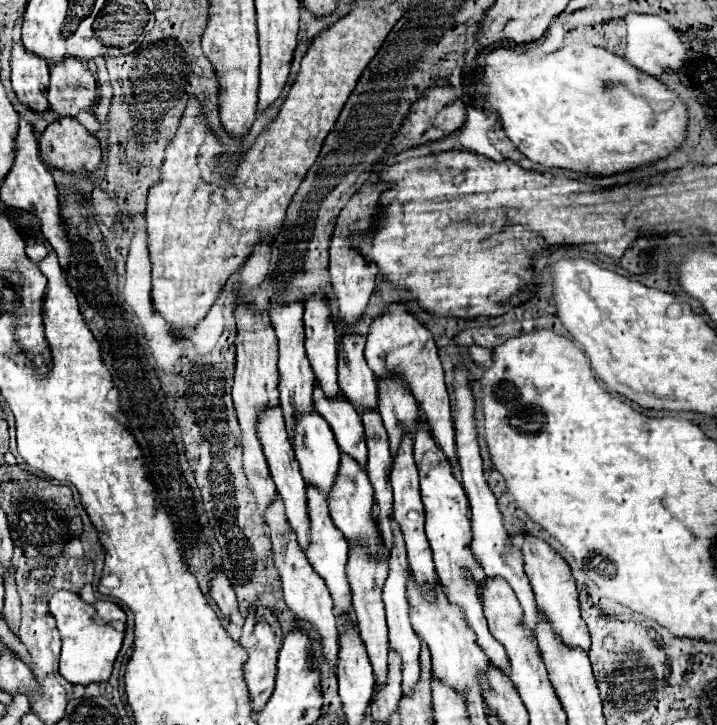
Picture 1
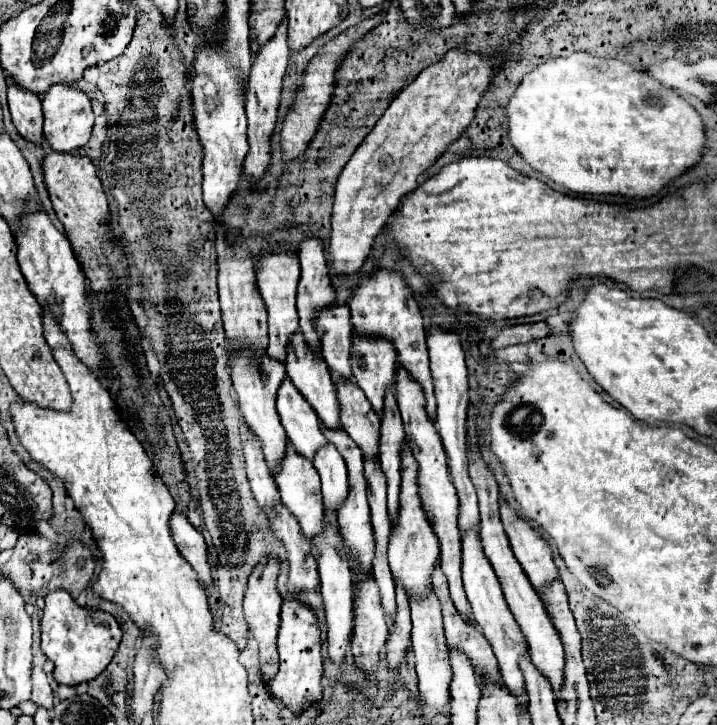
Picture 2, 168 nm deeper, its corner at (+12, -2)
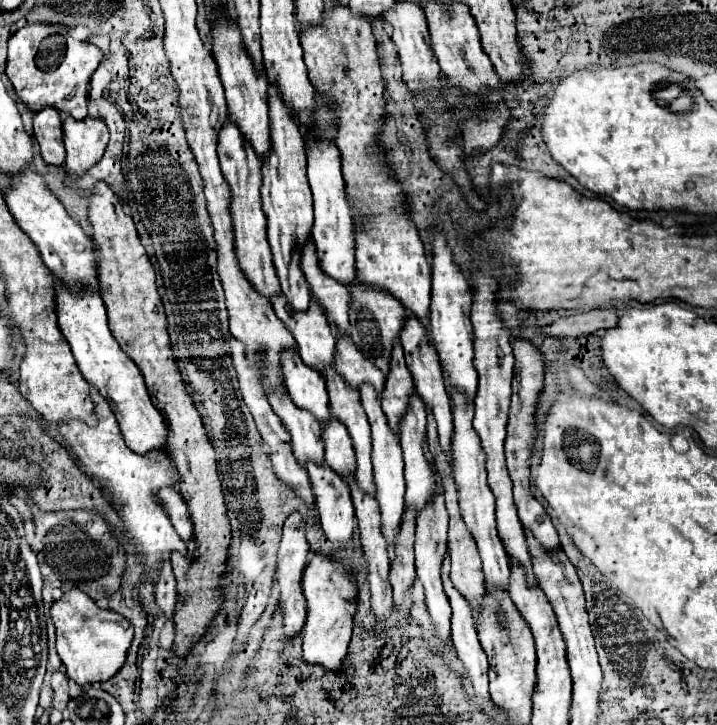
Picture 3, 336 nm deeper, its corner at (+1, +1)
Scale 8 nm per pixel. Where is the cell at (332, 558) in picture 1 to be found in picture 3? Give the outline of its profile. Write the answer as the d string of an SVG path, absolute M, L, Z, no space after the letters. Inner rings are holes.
M283 387L283 397L271 397L269 399L273 411L283 419L285 427L291 433L293 453L297 461L305 467L309 461L323 463L323 441L321 441L321 427L311 413L303 413L291 397L287 397L287 389Z

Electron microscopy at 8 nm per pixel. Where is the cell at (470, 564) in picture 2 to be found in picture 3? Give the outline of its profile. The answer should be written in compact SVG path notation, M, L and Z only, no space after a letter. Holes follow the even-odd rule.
M451 397L453 399L453 437L451 437L451 463L453 463L453 479L457 483L459 491L459 507L461 517L467 525L467 529L473 533L477 541L477 549L483 561L483 575L487 587L493 591L495 587L507 589L509 585L509 559L507 551L503 549L503 543L499 541L499 533L495 529L495 495L491 493L487 485L487 473L485 473L485 461L483 461L483 447L479 445L479 435L475 433L471 421L473 421L473 409L463 409L463 397Z

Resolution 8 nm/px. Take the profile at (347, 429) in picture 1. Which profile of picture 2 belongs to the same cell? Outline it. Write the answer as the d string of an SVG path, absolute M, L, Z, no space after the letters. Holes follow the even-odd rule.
M296 332L296 336L292 336L292 344L288 344L286 374L292 380L292 384L298 388L298 392L306 398L306 402L314 408L314 412L324 422L324 426L330 428L330 430L342 430L342 424L340 424L340 402L336 398L336 386L334 386L334 382L330 378L328 366L324 364L322 358L318 358L316 354L310 352L310 348L304 344L304 338L300 336L300 332Z

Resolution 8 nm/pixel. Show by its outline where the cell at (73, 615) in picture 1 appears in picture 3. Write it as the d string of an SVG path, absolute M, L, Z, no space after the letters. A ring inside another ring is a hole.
M71 589L51 605L51 619L57 629L57 655L67 667L67 677L77 685L107 681L123 667L133 641L131 623L123 615L111 609L99 609L81 589Z

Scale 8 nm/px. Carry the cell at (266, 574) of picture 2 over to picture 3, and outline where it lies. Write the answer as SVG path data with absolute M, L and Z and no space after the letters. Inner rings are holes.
M291 513L285 521L283 527L283 539L281 539L281 547L279 547L279 557L277 557L277 587L279 587L279 603L283 607L283 623L285 623L285 633L289 637L297 635L303 627L305 621L305 613L307 613L307 603L303 601L303 589L301 589L301 577L303 577L303 569L307 563L307 555L309 555L311 547L309 541L305 537L305 521L301 517L301 513Z

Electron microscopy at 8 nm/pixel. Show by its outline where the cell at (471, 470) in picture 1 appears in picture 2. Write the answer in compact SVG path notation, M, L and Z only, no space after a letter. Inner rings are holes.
M430 328L428 334L428 352L430 352L430 370L434 378L434 394L438 402L438 416L436 426L442 438L442 446L448 456L452 484L460 498L460 514L458 514L458 528L460 534L466 530L476 530L480 524L478 504L476 504L476 490L468 476L468 458L466 458L466 410L468 410L468 374L464 364L464 350L460 346L460 338L452 332L444 332L440 328Z

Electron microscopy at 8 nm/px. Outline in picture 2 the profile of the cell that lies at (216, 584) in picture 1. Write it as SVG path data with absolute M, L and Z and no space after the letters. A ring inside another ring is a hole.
M174 512L170 518L170 530L172 530L172 538L176 542L176 548L194 568L200 584L204 588L210 588L214 580L212 580L212 568L208 562L208 548L206 548L202 534L198 530L194 530L194 526L178 512Z

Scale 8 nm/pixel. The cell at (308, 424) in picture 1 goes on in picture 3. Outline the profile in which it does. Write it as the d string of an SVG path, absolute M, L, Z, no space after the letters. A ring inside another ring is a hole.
M291 351L283 355L283 379L295 405L311 411L319 423L325 425L331 417L325 377L319 377L315 369L303 365L303 361L299 361L299 353Z

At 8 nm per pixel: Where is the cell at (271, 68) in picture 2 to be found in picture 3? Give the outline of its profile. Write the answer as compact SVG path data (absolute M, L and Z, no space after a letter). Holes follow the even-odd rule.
M269 85L269 119L271 119L271 155L263 163L263 211L267 217L267 235L273 251L273 263L283 293L287 295L293 311L305 311L309 307L311 291L305 281L305 275L299 265L299 249L309 237L313 227L313 199L307 185L307 155L305 139L299 131L297 121L291 115L291 109L281 101L277 87Z

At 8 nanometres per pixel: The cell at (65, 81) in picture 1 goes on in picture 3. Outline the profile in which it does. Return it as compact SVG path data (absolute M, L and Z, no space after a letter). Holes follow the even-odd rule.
M65 115L63 131L67 149L65 171L71 179L75 179L85 175L91 169L91 165L95 165L95 161L103 157L109 133L101 119L87 117L85 121L75 121L69 115Z

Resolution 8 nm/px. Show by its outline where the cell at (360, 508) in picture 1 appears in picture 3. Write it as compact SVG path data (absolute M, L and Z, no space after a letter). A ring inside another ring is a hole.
M331 417L323 427L323 443L325 443L325 463L337 471L339 475L347 475L355 469L355 451L351 445L351 437L347 437L347 429L343 429L341 421Z

